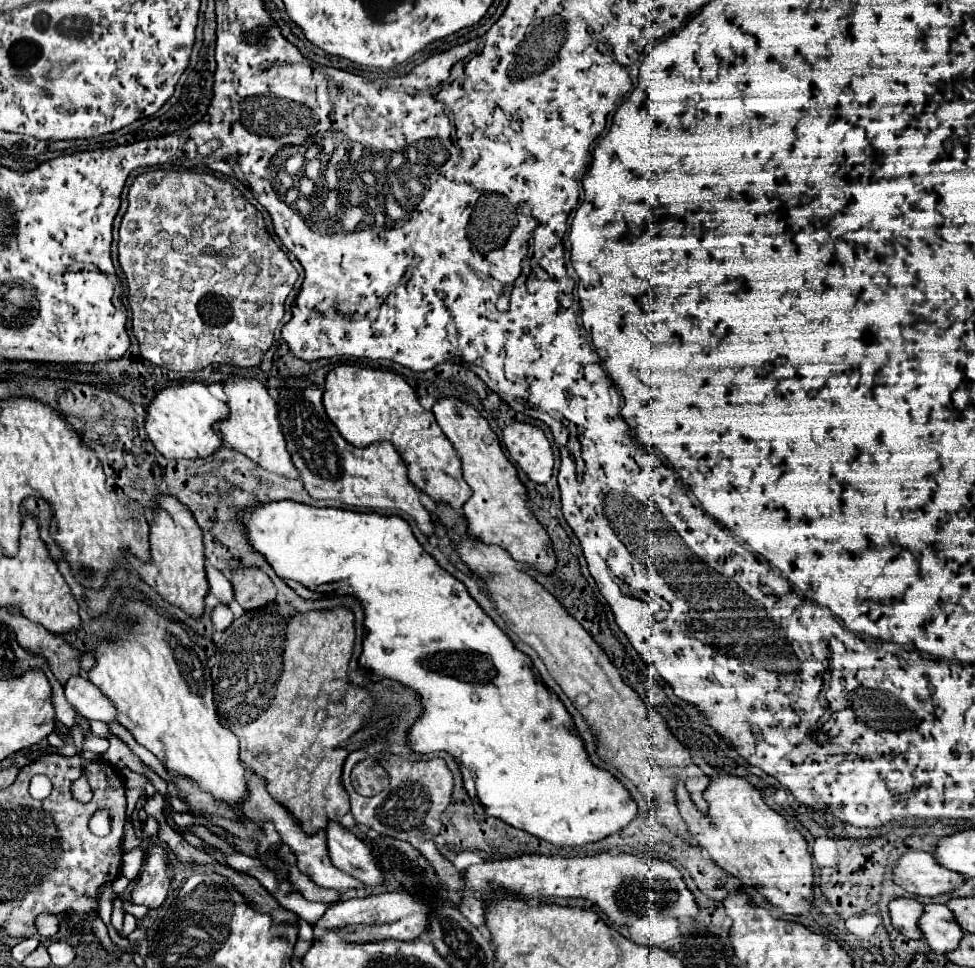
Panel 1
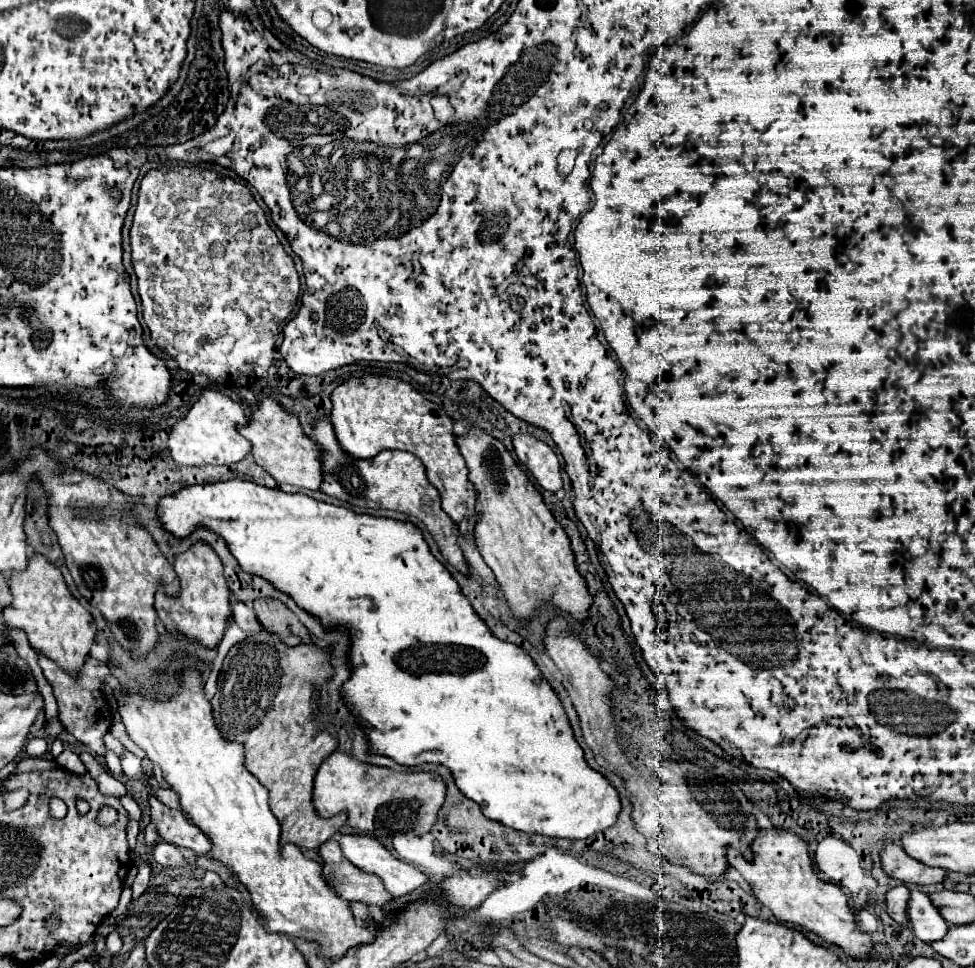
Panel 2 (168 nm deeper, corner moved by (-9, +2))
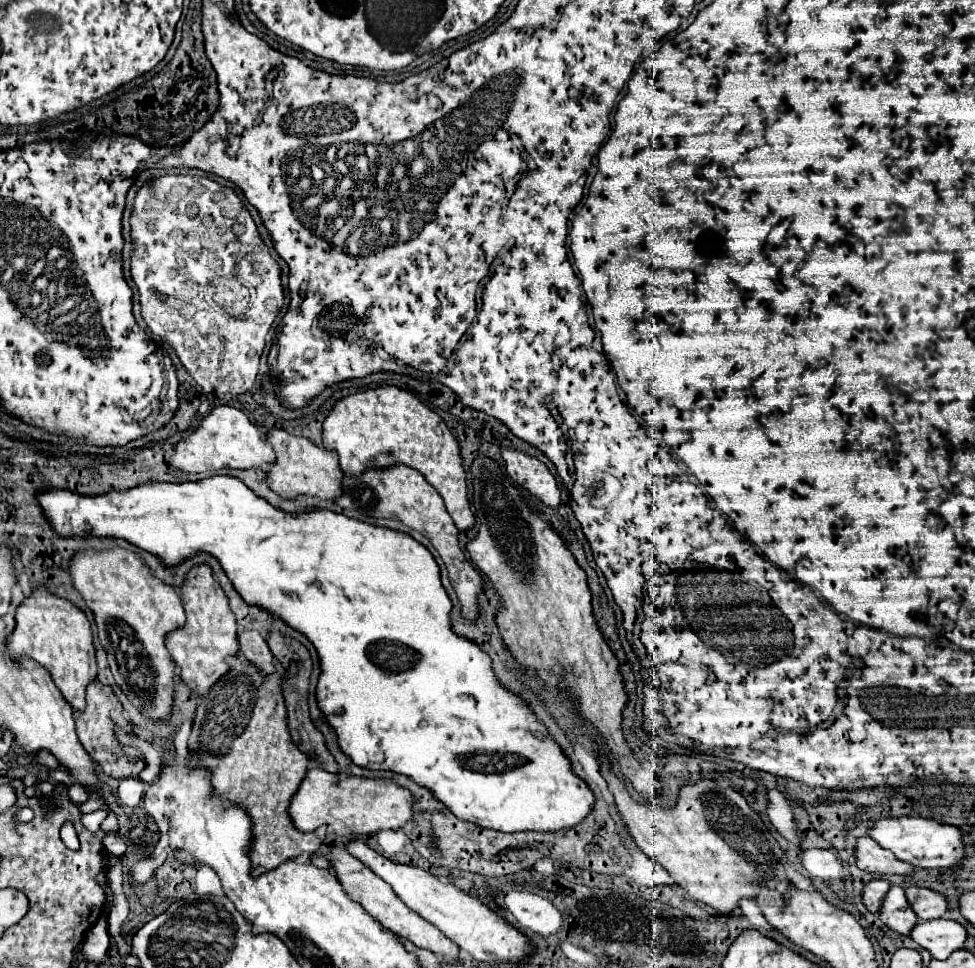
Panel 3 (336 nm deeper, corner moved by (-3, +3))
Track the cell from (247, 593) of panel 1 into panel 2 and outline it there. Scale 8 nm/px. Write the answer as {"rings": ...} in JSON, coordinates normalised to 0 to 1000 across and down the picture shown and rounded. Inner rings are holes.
{"rings":[[[269,619],[267,623],[261,625],[261,631],[269,648],[285,656],[291,666],[302,668],[310,664],[320,664],[320,658],[316,656],[314,648],[304,639],[304,635],[295,627],[291,627],[291,623]]]}

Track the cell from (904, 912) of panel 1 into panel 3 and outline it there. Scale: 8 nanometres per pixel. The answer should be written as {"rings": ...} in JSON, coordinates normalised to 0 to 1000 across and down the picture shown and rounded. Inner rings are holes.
{"rings":[[[894,909],[888,913],[886,917],[886,934],[894,944],[903,944],[903,936],[905,936],[905,928],[911,924],[913,919],[913,911],[911,909]]]}

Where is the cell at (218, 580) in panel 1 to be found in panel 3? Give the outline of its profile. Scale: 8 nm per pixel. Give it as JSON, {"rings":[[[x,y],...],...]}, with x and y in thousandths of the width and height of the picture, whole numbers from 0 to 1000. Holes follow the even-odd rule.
{"rings":[[[248,651],[244,657],[246,663],[246,671],[250,674],[250,678],[261,684],[271,696],[281,694],[281,678],[273,665],[273,661],[263,653],[263,651]]]}

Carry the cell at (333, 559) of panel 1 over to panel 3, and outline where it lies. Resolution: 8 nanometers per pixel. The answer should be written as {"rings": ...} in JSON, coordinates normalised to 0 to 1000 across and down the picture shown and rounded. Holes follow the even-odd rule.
{"rings":[[[215,492],[205,498],[187,498],[187,500],[146,500],[129,508],[113,508],[113,510],[103,510],[103,512],[82,512],[72,506],[49,506],[49,508],[43,508],[39,517],[41,517],[41,523],[47,535],[53,539],[53,545],[64,554],[94,552],[94,554],[127,556],[135,560],[137,564],[160,572],[172,585],[178,585],[181,581],[193,574],[199,574],[203,568],[215,570],[217,574],[222,574],[230,591],[238,599],[240,607],[254,624],[265,624],[283,636],[289,634],[289,638],[299,649],[310,653],[324,667],[324,674],[328,680],[328,692],[330,692],[328,705],[324,711],[326,727],[334,744],[338,746],[338,750],[345,754],[351,777],[359,781],[363,789],[379,793],[379,795],[402,795],[406,800],[416,800],[427,810],[443,816],[443,820],[451,829],[455,829],[470,845],[486,849],[494,855],[505,855],[513,860],[583,857],[585,853],[593,853],[593,849],[597,849],[597,845],[601,845],[601,841],[605,841],[605,837],[609,835],[609,826],[611,826],[609,818],[603,814],[603,810],[597,804],[593,804],[587,798],[587,789],[583,781],[576,777],[572,767],[562,758],[562,752],[550,742],[544,727],[537,725],[533,717],[521,713],[511,702],[505,690],[505,680],[488,663],[484,663],[478,657],[470,657],[464,651],[464,643],[462,643],[464,622],[451,601],[451,587],[445,574],[431,560],[427,560],[421,552],[400,548],[394,543],[382,543],[382,541],[357,535],[353,531],[345,531],[345,529],[328,527],[328,525],[297,531],[297,529],[291,529],[275,521],[271,514],[263,512],[248,496],[238,494],[238,492]]]}

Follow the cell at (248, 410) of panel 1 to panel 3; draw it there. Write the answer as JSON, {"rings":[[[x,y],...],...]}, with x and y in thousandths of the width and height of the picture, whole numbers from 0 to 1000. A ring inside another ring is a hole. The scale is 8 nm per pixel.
{"rings":[[[277,442],[273,455],[283,467],[283,477],[279,477],[273,488],[273,498],[277,506],[293,514],[302,514],[306,510],[320,510],[332,517],[343,517],[351,510],[351,486],[347,481],[347,469],[334,463],[326,463],[316,452],[302,450],[289,442]]]}

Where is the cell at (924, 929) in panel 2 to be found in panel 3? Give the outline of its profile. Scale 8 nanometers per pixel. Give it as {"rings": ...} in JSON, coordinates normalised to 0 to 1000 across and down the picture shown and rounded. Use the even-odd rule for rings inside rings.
{"rings":[[[915,915],[905,932],[903,950],[913,957],[921,965],[933,965],[933,961],[942,955],[942,946],[937,940],[933,940],[933,934],[929,932],[927,917]]]}

